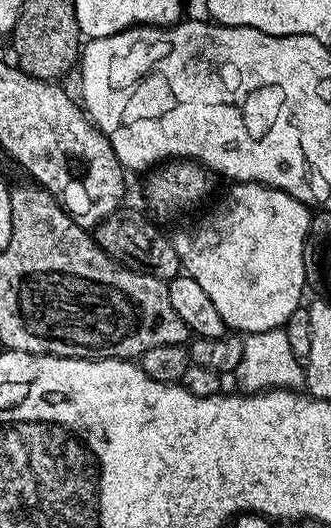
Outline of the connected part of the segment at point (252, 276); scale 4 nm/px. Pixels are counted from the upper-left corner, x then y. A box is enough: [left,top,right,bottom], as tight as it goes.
[173,182,312,335]

